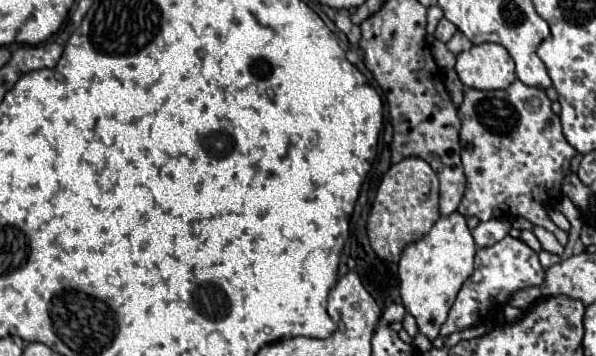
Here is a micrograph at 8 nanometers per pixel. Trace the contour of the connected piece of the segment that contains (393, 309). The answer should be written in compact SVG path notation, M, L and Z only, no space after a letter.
M391 304L389 308L383 310L383 320L385 322L401 322L403 316L405 316L403 304Z

